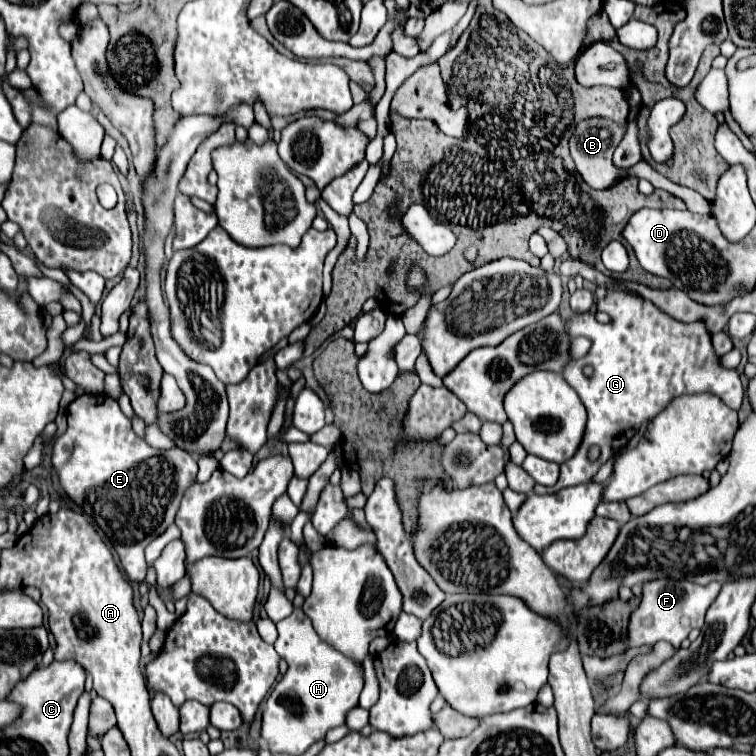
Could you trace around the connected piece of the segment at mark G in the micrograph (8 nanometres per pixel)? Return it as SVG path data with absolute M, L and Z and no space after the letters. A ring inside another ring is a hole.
M607 291L607 297L597 301L597 311L605 311L613 317L609 325L603 325L595 315L575 315L567 321L567 333L571 337L583 335L591 339L591 351L565 367L565 381L577 391L587 409L587 429L577 455L563 463L561 477L553 487L537 485L533 491L539 495L557 493L565 487L587 483L599 471L599 467L625 449L633 435L639 431L645 419L653 419L661 413L671 399L685 393L713 393L725 401L731 409L739 409L743 401L743 385L735 369L723 369L719 357L713 353L711 335L701 321L681 323L659 311L651 301L633 297L629 293ZM591 365L593 375L587 377L583 367ZM597 445L601 455L591 461L589 449Z

